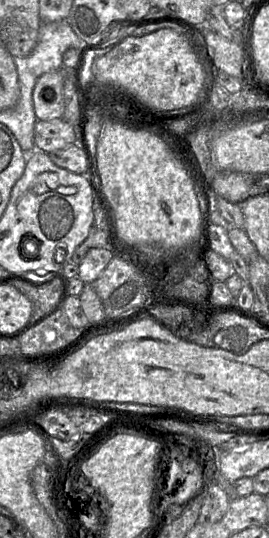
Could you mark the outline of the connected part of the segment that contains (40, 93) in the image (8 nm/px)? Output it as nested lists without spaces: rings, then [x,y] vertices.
[[[54,71],[40,76],[34,86],[32,98],[37,120],[62,119],[64,96],[61,72]]]

